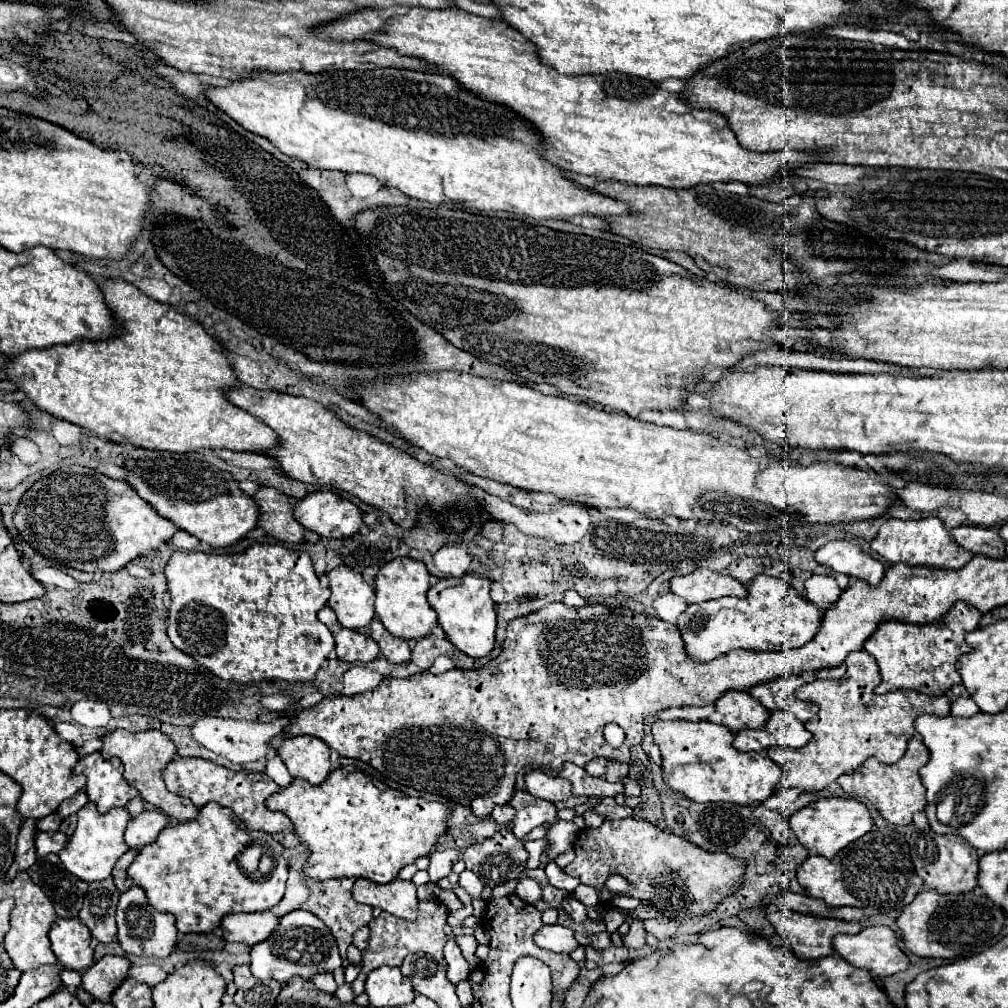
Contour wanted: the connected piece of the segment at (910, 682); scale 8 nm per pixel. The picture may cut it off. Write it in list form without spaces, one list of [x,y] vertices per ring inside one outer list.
[[[956,603],[942,619],[928,625],[910,625],[902,621],[882,621],[878,629],[864,643],[864,649],[876,659],[882,683],[876,693],[890,693],[898,689],[922,689],[926,695],[944,695],[952,685],[960,683],[956,661],[964,651],[970,651],[964,641],[966,631],[974,631],[982,613],[968,603]]]

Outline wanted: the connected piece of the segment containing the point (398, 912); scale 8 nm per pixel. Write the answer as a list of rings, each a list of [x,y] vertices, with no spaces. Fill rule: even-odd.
[[[356,879],[352,895],[358,903],[378,907],[406,921],[414,921],[418,915],[416,887],[412,881],[396,879],[392,883],[378,885],[370,879]]]

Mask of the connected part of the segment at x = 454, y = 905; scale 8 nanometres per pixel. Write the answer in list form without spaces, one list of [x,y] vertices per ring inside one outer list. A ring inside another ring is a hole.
[[[441,890],[438,900],[445,905],[450,912],[458,911],[464,907],[463,903],[459,900],[453,890]]]

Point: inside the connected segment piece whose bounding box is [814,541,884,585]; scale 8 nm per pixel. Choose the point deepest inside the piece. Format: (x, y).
(844, 557)

